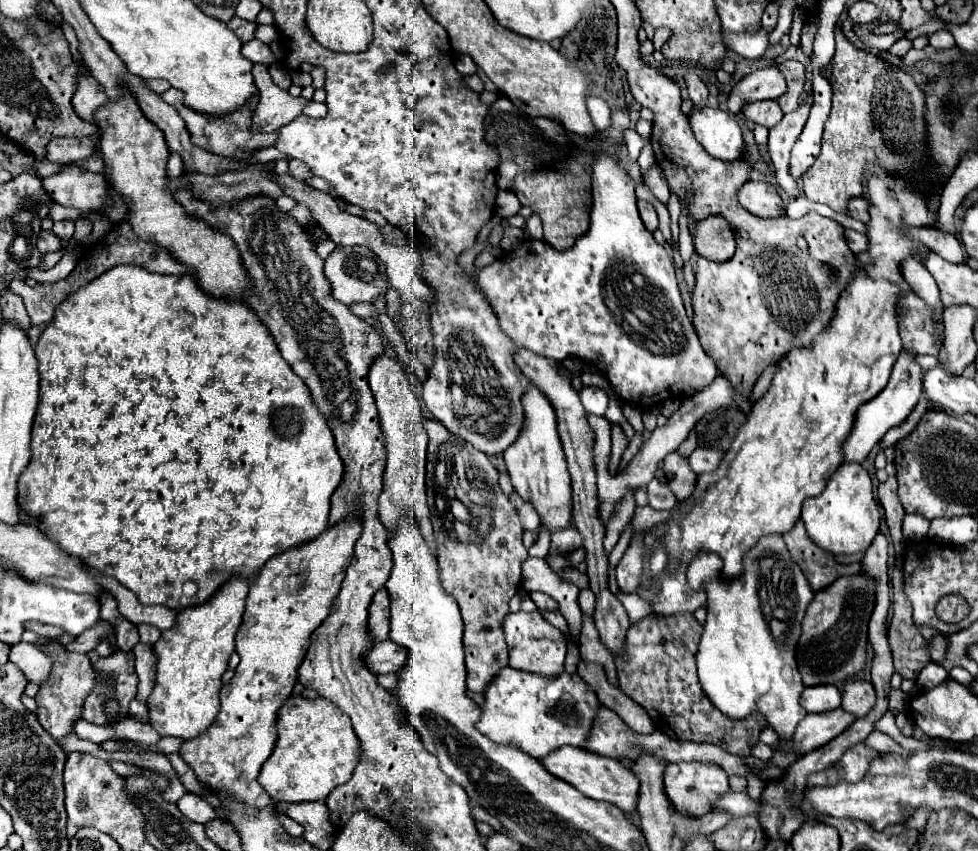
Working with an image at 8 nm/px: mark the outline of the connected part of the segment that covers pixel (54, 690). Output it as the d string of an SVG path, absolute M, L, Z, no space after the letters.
M47 644L41 648L55 658L55 664L53 664L51 676L41 684L41 690L35 696L37 718L39 718L39 724L43 724L45 730L57 742L61 742L61 738L65 738L67 734L73 732L73 724L81 718L83 702L85 702L87 694L91 692L91 688L97 684L97 674L93 670L87 654L71 654L61 644Z

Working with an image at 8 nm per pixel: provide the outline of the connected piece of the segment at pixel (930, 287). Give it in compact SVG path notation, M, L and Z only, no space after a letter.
M909 258L907 262L903 262L901 272L903 272L907 284L911 286L911 290L913 290L919 298L923 298L929 306L937 306L937 308L943 306L943 302L941 302L941 298L939 298L939 288L937 288L937 284L935 284L933 276L929 274L929 270L927 270L919 260Z

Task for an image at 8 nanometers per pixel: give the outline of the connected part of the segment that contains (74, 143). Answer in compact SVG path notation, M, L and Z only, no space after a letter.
M101 130L91 138L55 138L47 144L45 160L57 162L57 164L69 164L77 160L85 160L91 154L95 154L95 148L99 144Z

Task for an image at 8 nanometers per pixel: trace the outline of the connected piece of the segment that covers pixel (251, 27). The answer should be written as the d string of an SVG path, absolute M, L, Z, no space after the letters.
M237 16L231 18L231 20L227 22L227 26L239 36L241 42L253 40L253 34L255 34L255 28L257 28L255 22L247 22L247 20L241 20L241 18L237 18Z

